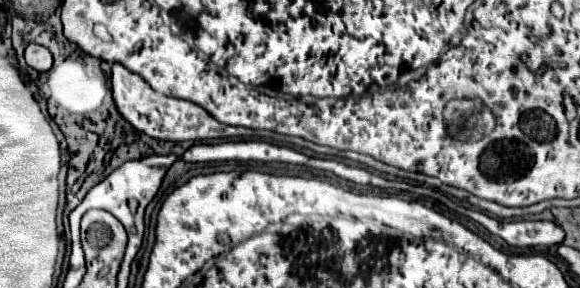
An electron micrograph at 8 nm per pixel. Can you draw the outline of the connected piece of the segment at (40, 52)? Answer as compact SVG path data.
M29 44L25 48L25 62L31 68L39 70L39 72L47 72L51 68L51 64L53 64L53 56L51 56L51 52L45 46L41 46L41 44Z

